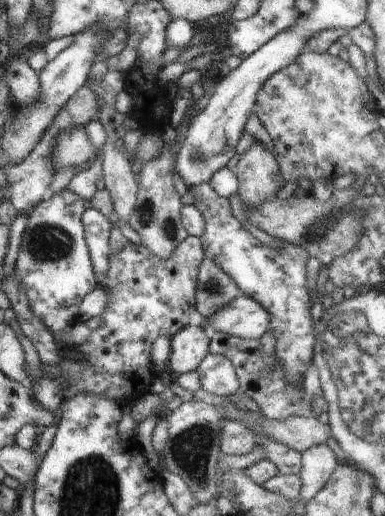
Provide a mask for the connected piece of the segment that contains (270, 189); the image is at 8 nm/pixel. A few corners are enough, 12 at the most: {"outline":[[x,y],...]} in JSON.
{"outline":[[254,143],[236,160],[238,196],[259,208],[284,186],[275,156]]}

